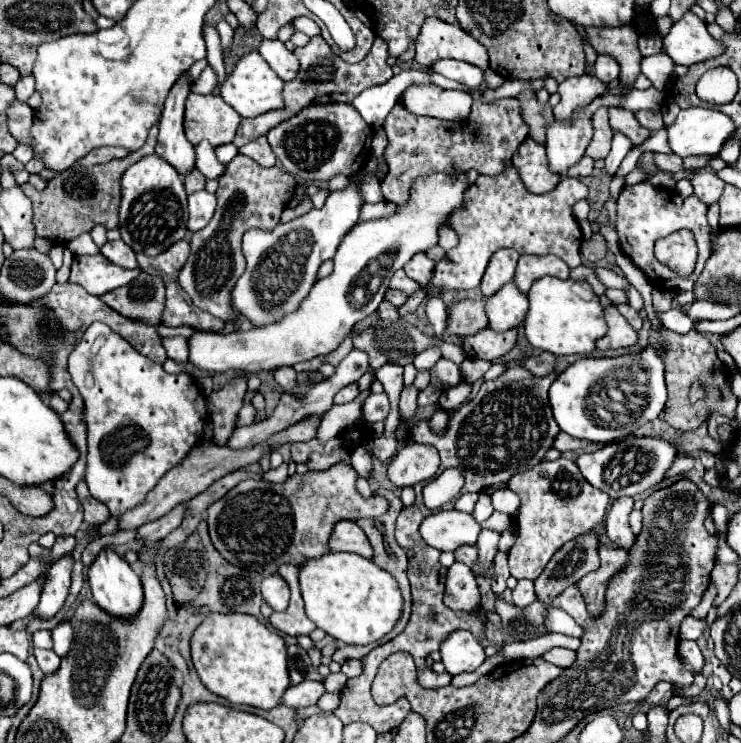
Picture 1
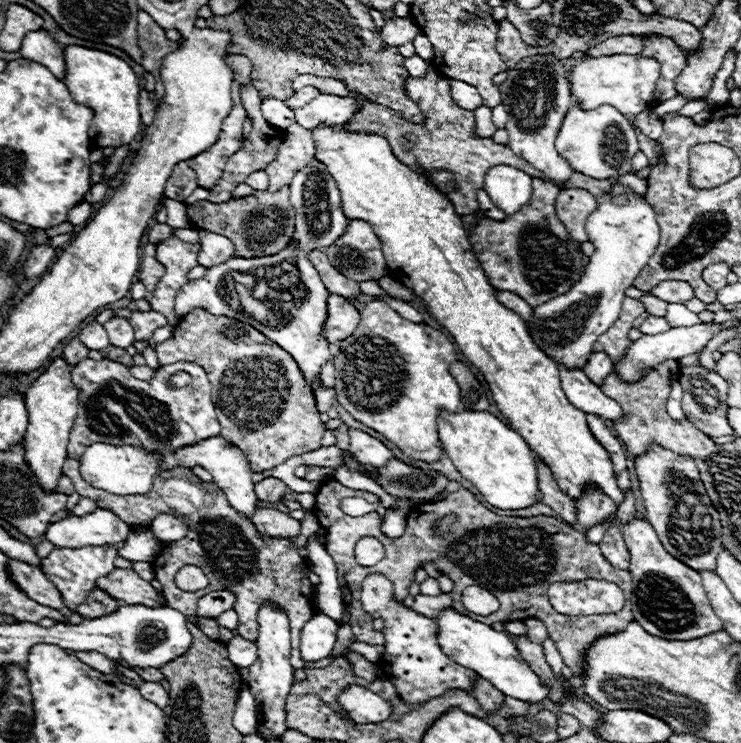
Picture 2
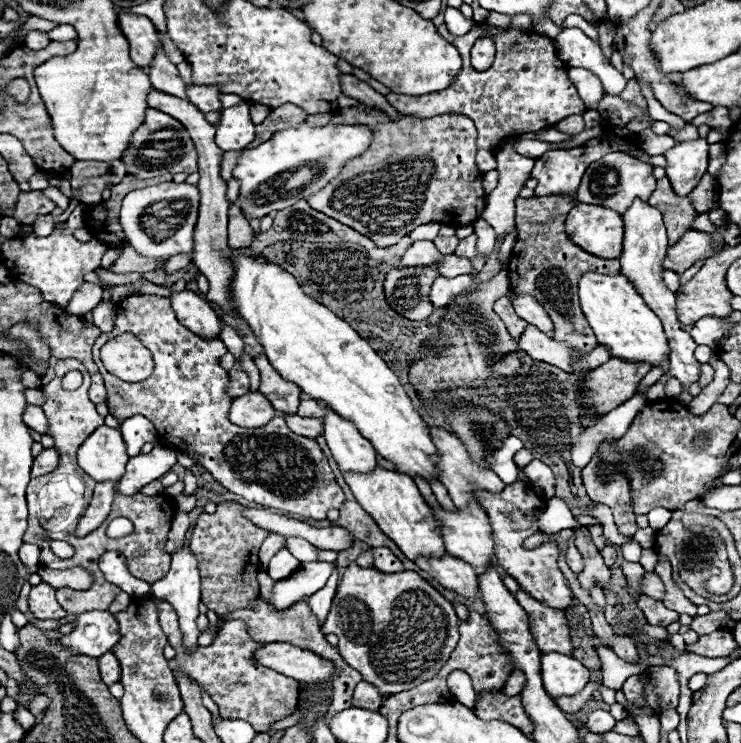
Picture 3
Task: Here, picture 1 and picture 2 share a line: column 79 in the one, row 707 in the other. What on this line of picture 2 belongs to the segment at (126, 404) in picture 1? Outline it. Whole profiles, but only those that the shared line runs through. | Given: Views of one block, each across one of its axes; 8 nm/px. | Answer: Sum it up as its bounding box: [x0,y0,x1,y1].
[338,684,390,724]

